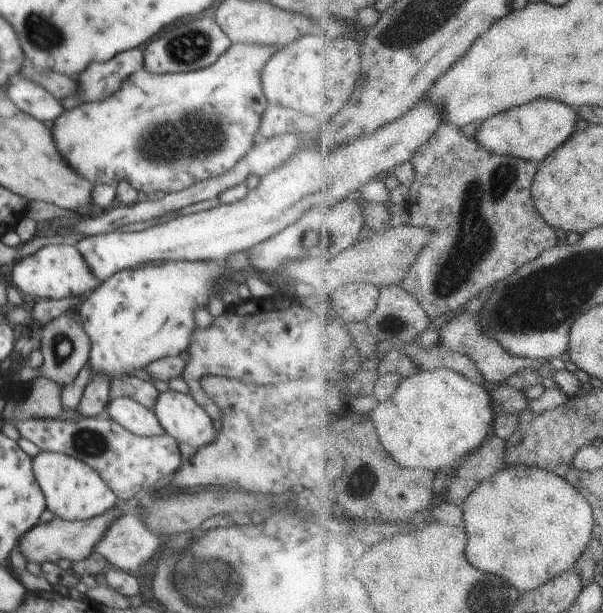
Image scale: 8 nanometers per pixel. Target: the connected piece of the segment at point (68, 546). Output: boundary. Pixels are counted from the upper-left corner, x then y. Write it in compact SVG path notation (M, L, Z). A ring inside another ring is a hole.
M106 512L104 515L86 519L86 521L68 521L55 517L48 523L41 521L36 524L30 531L27 531L20 542L20 553L26 557L27 563L42 565L43 563L57 563L60 559L69 559L70 561L85 560L90 553L94 552L94 545L104 537L106 529L112 525L112 521L120 513L112 515Z

